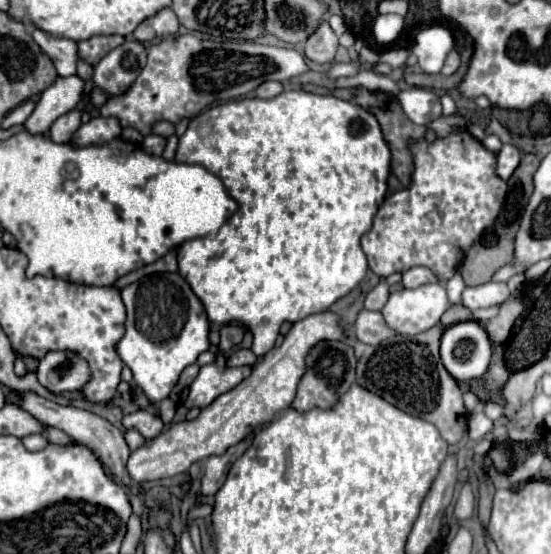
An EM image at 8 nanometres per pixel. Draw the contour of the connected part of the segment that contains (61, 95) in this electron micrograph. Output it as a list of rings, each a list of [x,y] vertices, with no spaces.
[[[78,75],[58,77],[40,97],[34,113],[28,117],[24,127],[30,133],[46,133],[50,125],[64,113],[72,111],[84,91],[84,79]]]

